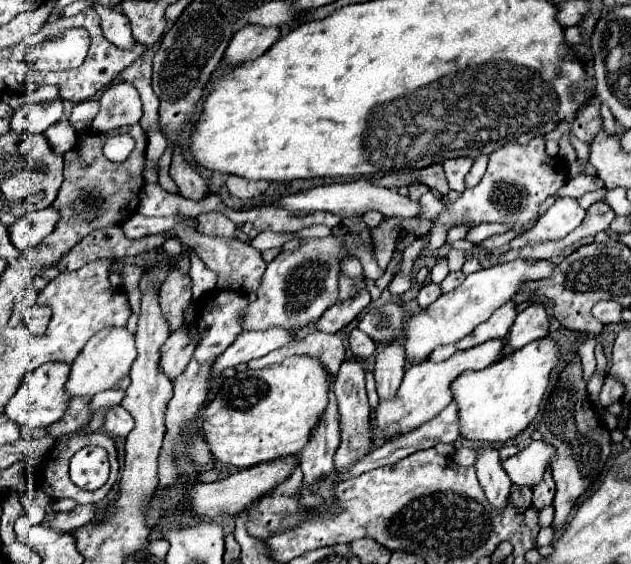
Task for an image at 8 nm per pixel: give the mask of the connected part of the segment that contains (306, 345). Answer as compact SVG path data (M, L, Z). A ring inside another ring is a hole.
M317 331L317 333L311 333L299 341L297 339L289 341L287 345L267 353L265 357L249 361L249 367L251 369L271 367L273 363L281 363L281 359L287 359L291 355L315 355L325 363L325 367L329 369L331 375L337 375L341 363L345 361L345 347L337 335Z

